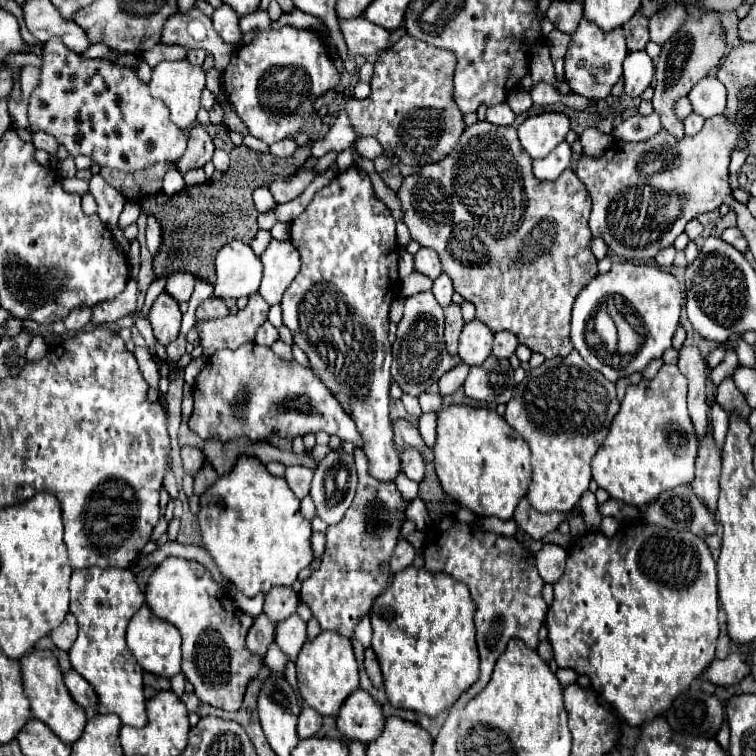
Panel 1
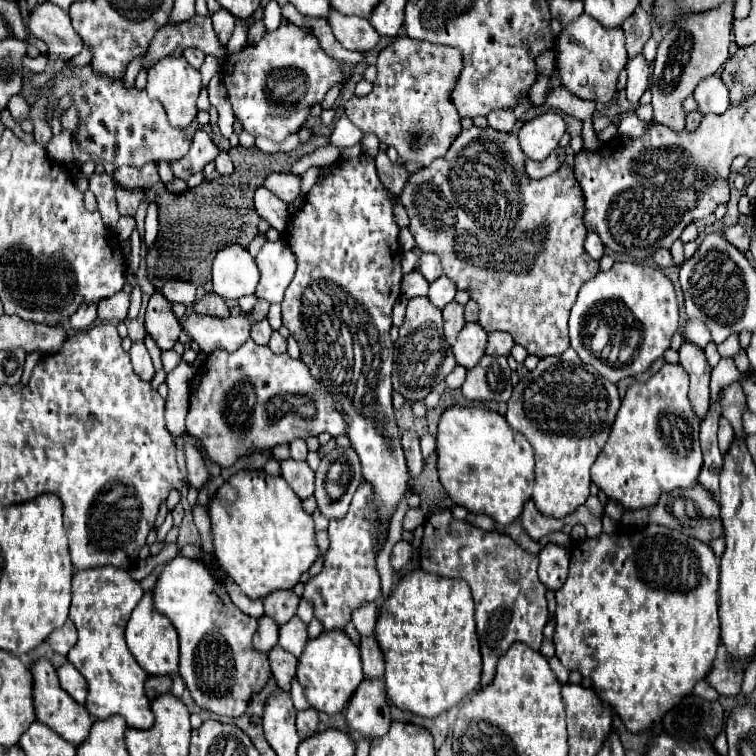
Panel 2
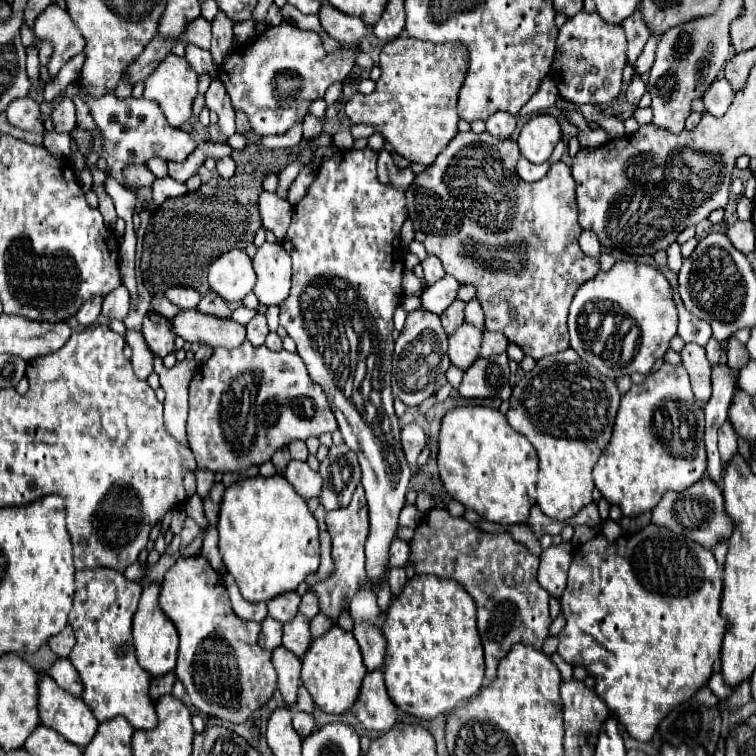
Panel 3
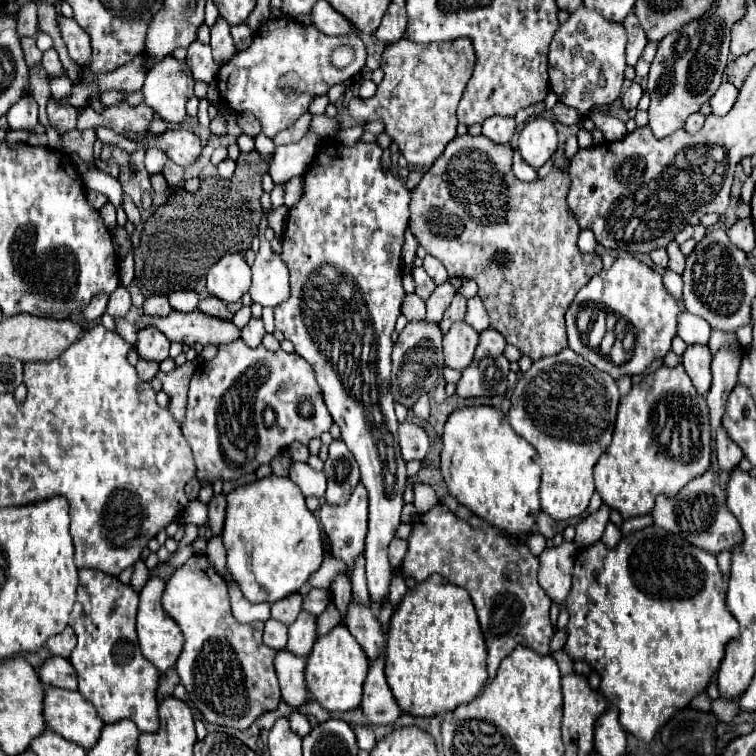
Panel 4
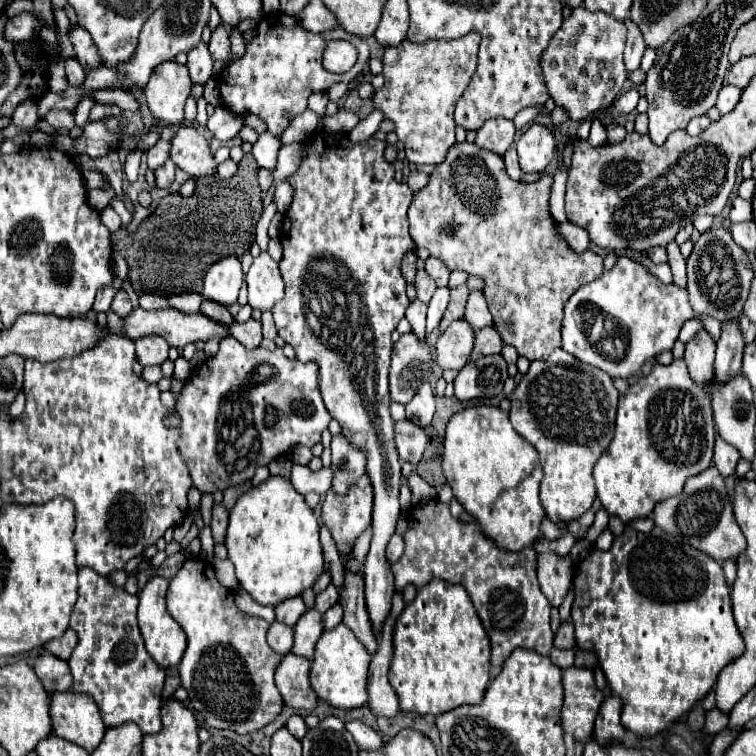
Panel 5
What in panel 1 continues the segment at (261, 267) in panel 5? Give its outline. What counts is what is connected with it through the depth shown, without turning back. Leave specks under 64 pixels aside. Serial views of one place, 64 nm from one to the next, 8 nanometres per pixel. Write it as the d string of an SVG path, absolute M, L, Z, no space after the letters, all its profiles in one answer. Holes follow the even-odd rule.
M272 240L268 248L260 254L260 262L264 266L264 276L258 294L270 306L280 304L286 286L290 286L290 282L298 274L300 268L298 250L288 240L286 242Z

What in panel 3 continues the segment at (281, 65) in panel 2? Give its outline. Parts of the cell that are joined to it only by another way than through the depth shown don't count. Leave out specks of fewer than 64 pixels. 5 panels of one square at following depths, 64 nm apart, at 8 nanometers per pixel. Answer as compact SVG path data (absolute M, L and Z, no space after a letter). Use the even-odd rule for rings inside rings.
M282 22L278 26L268 26L252 46L244 46L234 50L226 62L218 70L218 78L230 96L232 108L236 112L244 112L258 136L276 136L284 134L290 126L304 120L308 108L314 100L322 98L326 88L334 82L344 82L356 64L356 50L342 46L338 52L326 52L322 46L322 38L318 32L300 30L290 22Z

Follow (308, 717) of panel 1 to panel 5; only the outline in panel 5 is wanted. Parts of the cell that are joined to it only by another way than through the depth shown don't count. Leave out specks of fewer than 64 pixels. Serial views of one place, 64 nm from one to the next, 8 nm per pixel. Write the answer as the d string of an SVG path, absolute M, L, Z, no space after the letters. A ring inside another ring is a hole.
M292 716L292 718L288 720L286 728L288 728L288 732L290 732L292 736L296 736L298 740L302 740L304 734L306 734L306 730L308 730L306 724L304 724L304 718L302 718L302 716Z

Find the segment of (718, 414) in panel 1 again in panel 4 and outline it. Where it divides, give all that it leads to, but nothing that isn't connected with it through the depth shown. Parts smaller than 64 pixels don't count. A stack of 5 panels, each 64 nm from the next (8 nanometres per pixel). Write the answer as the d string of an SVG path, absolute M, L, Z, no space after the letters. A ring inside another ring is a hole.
M722 428L716 430L716 458L718 468L726 472L734 470L742 460L742 450L732 440L726 440L726 432L722 432Z

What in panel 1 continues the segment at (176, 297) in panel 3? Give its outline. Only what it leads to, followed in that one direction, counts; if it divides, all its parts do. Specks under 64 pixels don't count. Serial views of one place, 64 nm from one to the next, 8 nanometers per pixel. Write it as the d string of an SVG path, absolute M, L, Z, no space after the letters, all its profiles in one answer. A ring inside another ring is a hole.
M174 274L168 278L164 292L168 292L176 302L188 302L194 290L194 276L190 274Z

